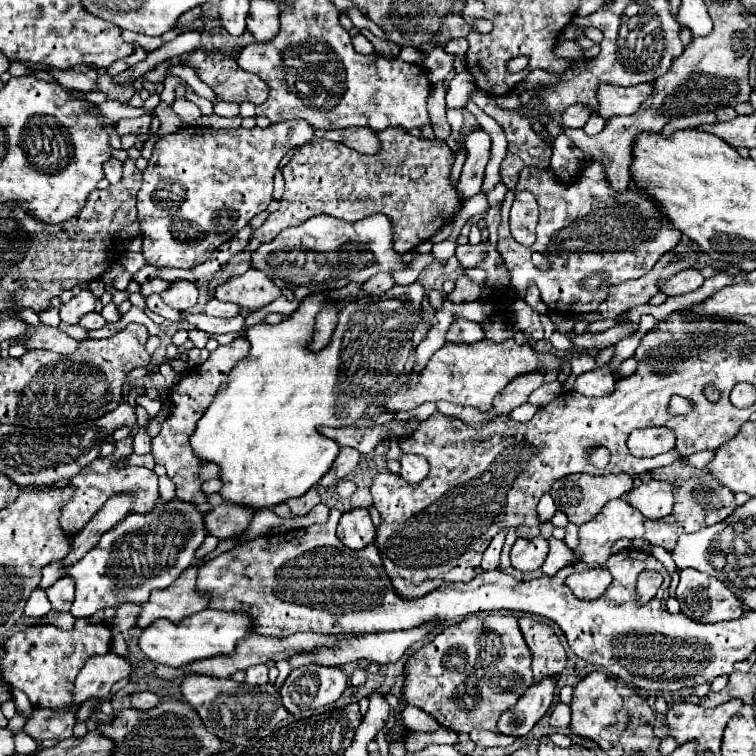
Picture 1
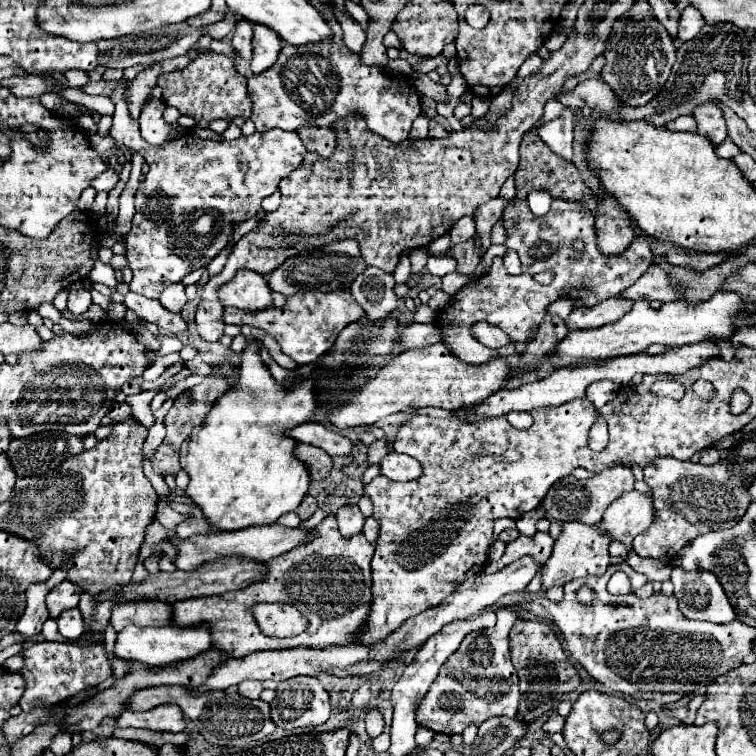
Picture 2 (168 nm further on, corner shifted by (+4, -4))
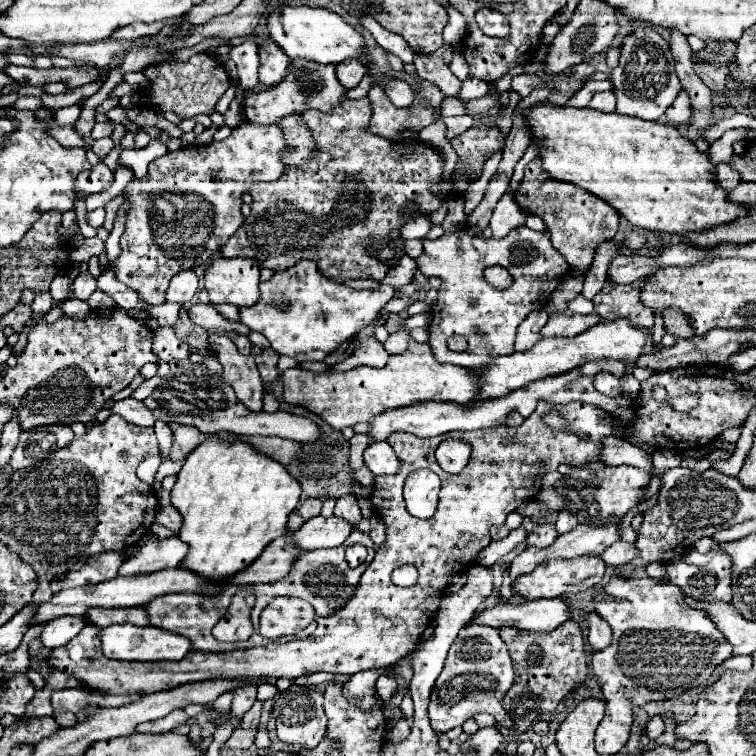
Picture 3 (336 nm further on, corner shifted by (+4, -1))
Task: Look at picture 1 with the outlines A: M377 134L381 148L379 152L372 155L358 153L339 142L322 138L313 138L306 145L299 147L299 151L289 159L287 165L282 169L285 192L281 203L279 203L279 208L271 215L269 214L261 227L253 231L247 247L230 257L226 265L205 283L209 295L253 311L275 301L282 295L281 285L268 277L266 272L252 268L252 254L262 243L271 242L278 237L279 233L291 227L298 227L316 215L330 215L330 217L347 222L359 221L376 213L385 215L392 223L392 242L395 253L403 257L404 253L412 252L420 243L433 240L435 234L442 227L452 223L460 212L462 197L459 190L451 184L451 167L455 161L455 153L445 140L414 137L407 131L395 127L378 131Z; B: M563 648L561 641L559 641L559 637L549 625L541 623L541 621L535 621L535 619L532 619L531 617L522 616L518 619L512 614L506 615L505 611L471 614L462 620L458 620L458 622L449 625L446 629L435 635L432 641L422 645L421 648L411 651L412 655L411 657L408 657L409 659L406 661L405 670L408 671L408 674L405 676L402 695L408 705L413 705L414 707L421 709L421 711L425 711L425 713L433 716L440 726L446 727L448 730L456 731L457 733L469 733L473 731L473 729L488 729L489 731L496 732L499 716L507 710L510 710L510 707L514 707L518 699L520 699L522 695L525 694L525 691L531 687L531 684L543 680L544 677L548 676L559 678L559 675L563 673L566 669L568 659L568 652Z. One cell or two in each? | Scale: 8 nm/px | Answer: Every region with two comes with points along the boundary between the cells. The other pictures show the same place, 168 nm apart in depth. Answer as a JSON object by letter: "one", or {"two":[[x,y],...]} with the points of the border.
{"A":{"two":[[251,268],[221,283],[214,290],[214,295]]},"B":{"two":[[518,619],[517,624],[520,633],[530,652],[530,666],[534,681]]}}

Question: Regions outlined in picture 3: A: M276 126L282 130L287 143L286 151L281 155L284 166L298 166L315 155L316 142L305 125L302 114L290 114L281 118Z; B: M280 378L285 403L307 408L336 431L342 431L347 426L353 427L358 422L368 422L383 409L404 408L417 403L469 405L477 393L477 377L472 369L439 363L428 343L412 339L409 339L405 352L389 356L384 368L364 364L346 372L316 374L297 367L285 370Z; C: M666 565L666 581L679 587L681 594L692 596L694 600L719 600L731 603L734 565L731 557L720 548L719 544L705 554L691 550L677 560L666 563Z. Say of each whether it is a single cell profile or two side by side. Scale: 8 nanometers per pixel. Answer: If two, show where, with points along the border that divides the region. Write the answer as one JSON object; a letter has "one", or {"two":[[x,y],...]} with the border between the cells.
{"A":"one","B":"one","C":"one"}

